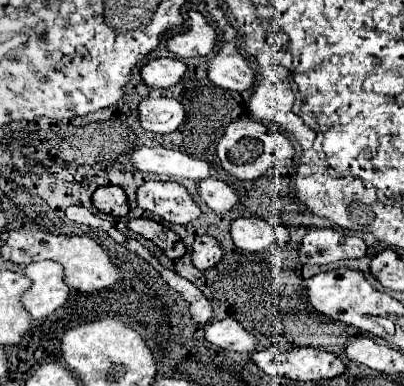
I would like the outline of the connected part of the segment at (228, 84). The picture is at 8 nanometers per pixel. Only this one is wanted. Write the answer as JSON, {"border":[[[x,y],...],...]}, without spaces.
{"border":[[[225,41],[221,51],[209,61],[209,79],[223,89],[229,91],[245,91],[255,83],[255,69],[251,63],[239,53],[237,41]]]}

